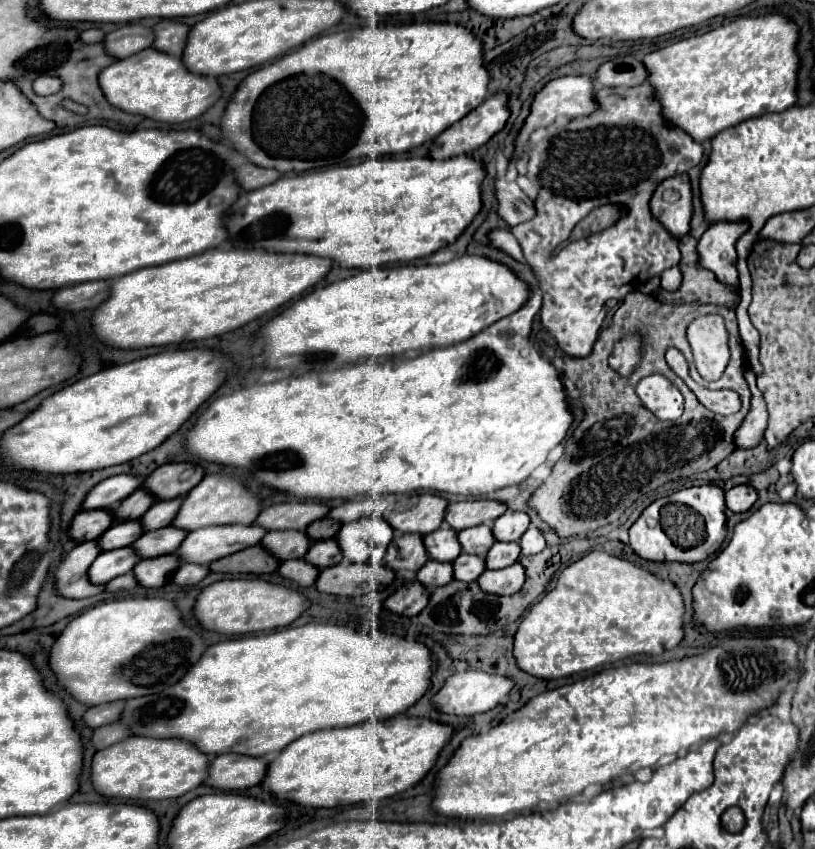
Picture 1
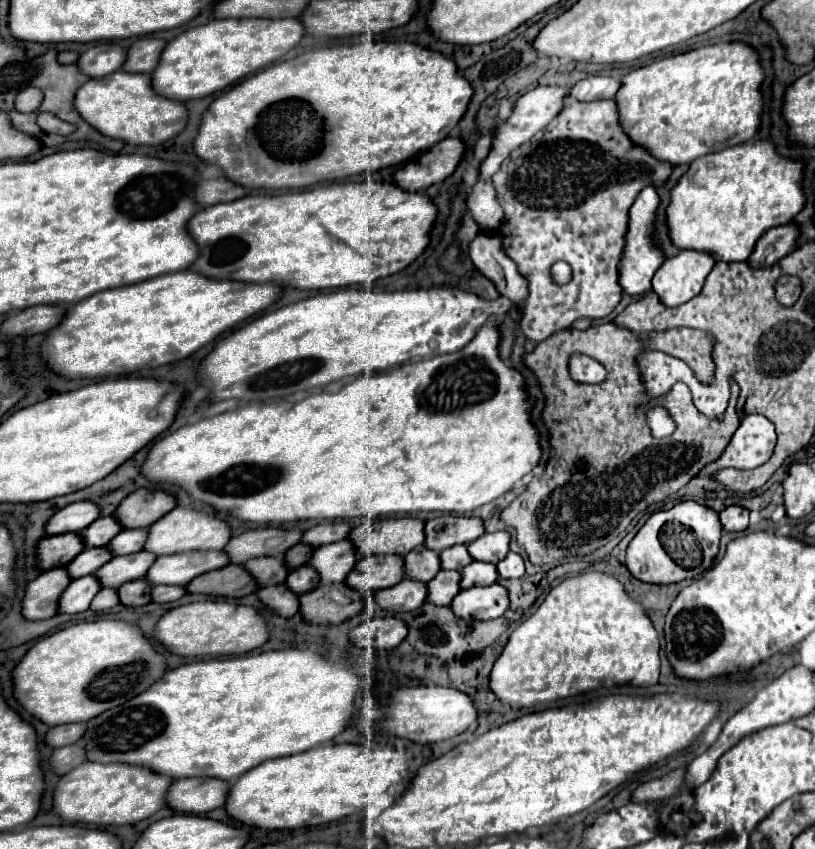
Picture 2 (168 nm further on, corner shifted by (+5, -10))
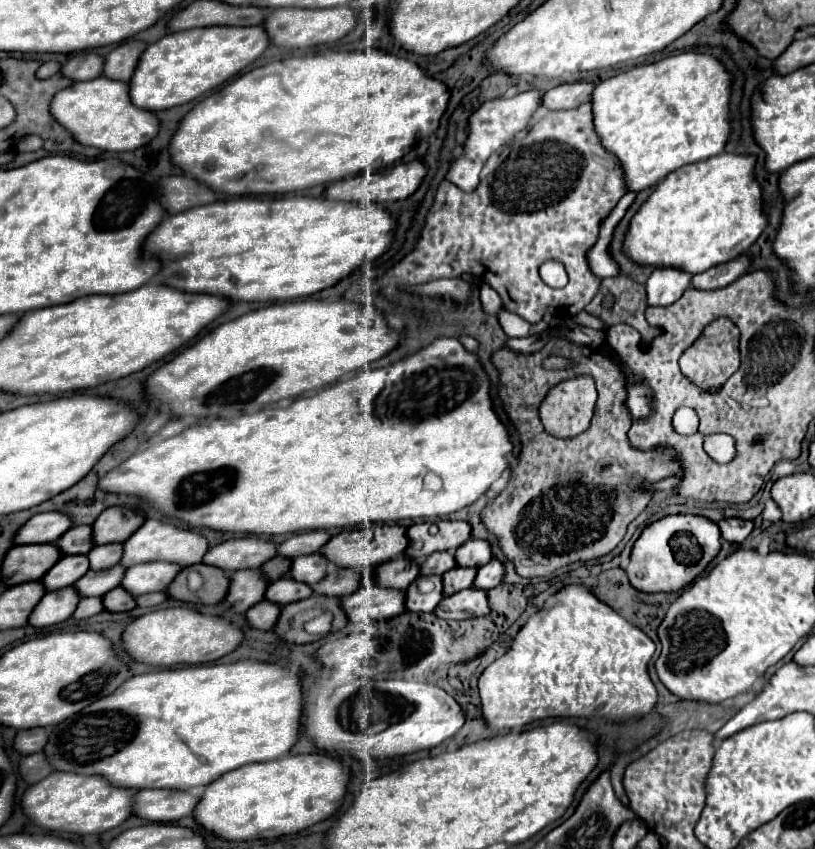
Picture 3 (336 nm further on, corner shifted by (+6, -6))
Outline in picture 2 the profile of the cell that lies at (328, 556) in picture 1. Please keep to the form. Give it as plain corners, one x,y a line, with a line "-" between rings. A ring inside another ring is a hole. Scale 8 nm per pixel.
306,565
290,571
290,575
284,581
284,585
290,591
294,591
296,595
302,595
302,593
312,591
314,587
318,587
318,585
312,585
312,583
318,583
318,575
316,575
316,571
312,567
306,567

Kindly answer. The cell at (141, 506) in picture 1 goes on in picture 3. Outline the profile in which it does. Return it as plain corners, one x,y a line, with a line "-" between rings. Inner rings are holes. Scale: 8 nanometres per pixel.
75,525
65,535
59,537
57,547
67,555
89,553
93,549
93,527
91,525

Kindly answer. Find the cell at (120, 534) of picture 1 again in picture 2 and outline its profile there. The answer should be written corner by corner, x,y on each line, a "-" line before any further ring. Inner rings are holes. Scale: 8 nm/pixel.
88,547
66,567
70,571
70,579
80,579
84,575
96,573
104,563
112,559
112,553
106,547

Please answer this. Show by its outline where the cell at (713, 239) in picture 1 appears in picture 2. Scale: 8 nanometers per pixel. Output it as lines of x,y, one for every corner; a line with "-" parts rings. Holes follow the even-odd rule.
680,251
658,267
652,289
664,305
678,307
700,293
712,267
714,259
708,253

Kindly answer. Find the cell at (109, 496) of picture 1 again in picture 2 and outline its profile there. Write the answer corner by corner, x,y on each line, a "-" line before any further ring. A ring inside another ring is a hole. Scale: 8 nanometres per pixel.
90,501
72,503
58,513
54,513
44,531
46,535
62,535
62,533
82,533
94,519
98,519
100,509

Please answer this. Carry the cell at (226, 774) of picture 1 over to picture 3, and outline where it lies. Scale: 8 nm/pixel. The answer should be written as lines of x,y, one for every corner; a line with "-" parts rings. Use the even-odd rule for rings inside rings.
143,789
135,795
135,815
157,821
169,823
181,817
187,817
195,811
199,797
191,795
189,791
181,789

